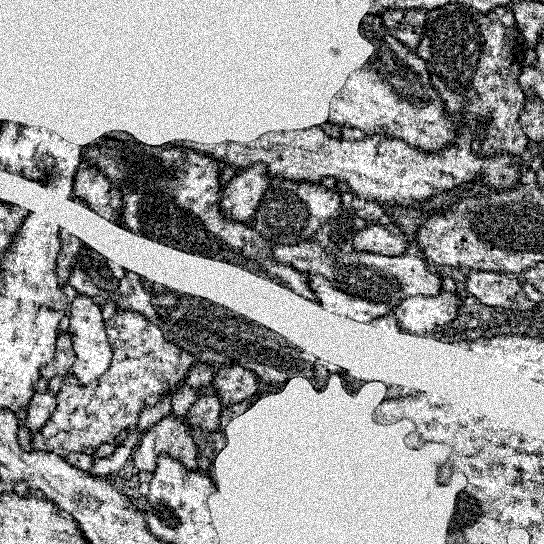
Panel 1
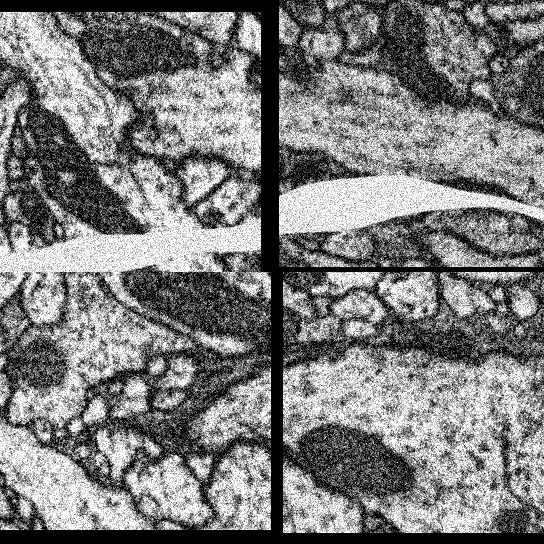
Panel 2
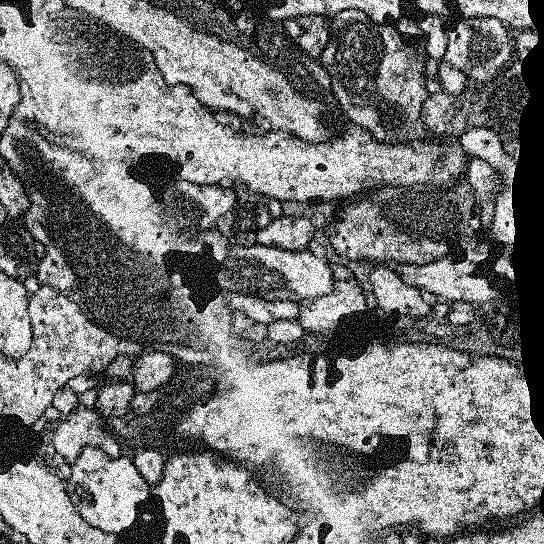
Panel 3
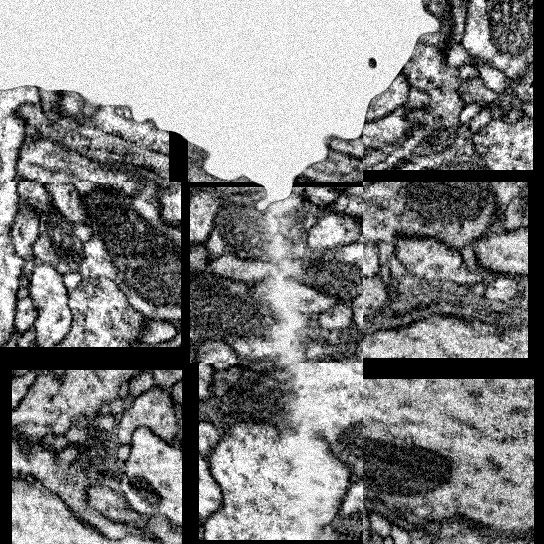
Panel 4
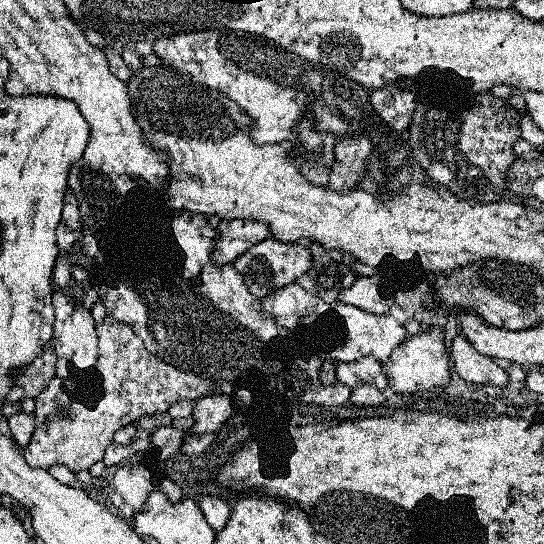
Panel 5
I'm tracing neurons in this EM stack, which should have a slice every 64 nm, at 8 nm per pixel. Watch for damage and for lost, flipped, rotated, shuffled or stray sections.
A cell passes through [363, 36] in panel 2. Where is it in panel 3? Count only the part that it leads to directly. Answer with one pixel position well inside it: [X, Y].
[312, 35]

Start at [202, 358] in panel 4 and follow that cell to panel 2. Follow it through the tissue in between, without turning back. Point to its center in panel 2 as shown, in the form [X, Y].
[181, 372]

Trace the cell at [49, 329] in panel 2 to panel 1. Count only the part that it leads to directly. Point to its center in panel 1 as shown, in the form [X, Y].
[143, 363]

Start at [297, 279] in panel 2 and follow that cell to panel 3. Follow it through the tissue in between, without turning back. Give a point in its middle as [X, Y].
[266, 272]

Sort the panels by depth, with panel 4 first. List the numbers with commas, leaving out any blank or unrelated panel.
4, 1, 3, 5, 2

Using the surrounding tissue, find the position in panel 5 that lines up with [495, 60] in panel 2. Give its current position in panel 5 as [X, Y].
[529, 148]

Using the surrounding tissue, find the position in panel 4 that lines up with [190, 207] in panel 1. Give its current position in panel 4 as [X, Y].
[138, 200]

